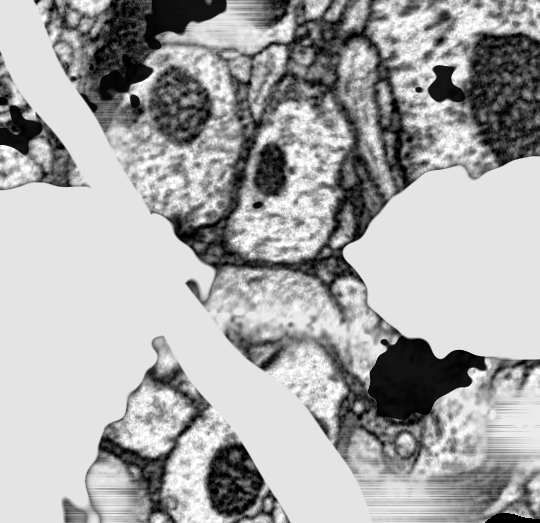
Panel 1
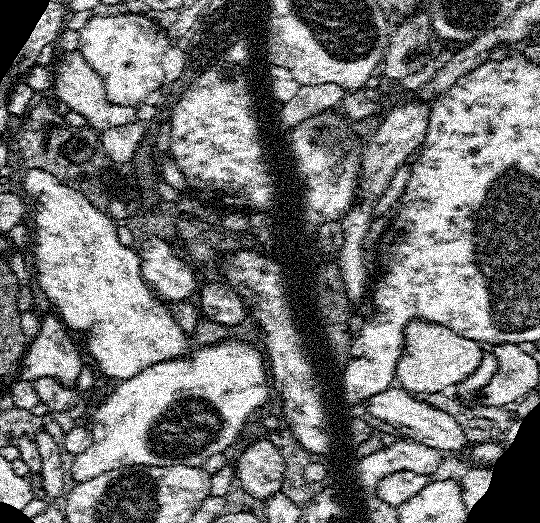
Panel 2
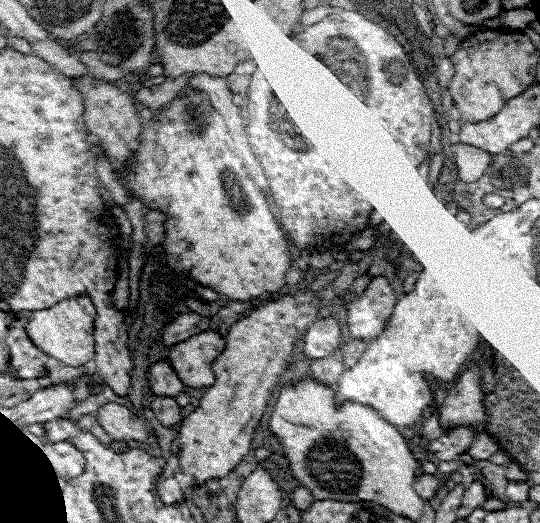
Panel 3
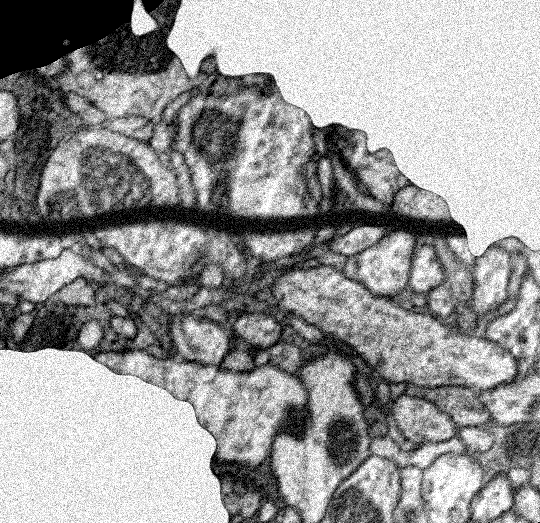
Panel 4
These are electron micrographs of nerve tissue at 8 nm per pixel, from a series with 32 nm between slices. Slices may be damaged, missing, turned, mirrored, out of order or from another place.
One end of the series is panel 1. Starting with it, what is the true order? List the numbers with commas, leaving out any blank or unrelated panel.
1, 2, 3, 4

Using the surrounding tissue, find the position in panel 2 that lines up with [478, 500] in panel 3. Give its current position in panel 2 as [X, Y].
[20, 449]

